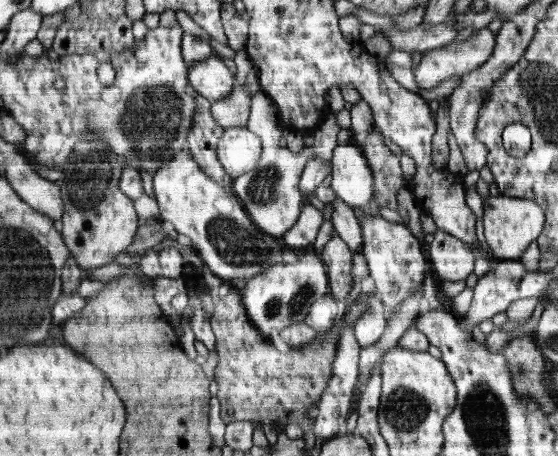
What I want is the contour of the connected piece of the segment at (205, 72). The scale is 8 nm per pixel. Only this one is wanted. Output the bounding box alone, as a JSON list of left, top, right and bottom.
[189,54,234,103]

